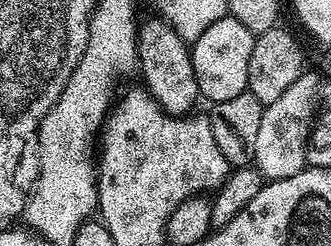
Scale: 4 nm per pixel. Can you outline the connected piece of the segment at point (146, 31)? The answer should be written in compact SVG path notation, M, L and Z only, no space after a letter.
M153 16L136 30L136 66L142 70L145 89L164 108L164 112L186 116L200 95L196 84L196 68L192 68L190 46L160 16Z

